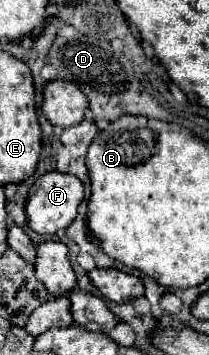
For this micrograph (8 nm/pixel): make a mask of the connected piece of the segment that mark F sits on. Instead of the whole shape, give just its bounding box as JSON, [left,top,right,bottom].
[26,171,84,235]

